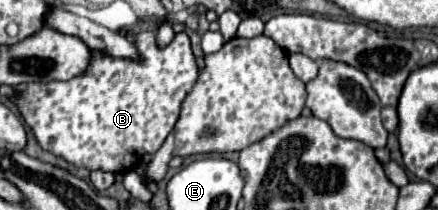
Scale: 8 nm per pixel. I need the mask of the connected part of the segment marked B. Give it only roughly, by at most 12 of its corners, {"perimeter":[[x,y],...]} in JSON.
{"perimeter":[[134,35],[70,81],[16,85],[42,149],[126,173],[160,149],[198,67]]}

